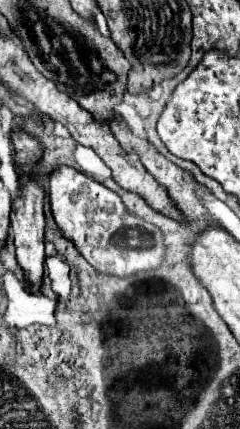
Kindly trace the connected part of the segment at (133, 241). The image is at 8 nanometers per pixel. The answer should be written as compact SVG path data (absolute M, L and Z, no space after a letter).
M58 167L50 175L50 207L64 237L74 241L76 249L96 271L128 277L160 267L166 247L158 227L126 211L122 199L102 183L72 167Z

